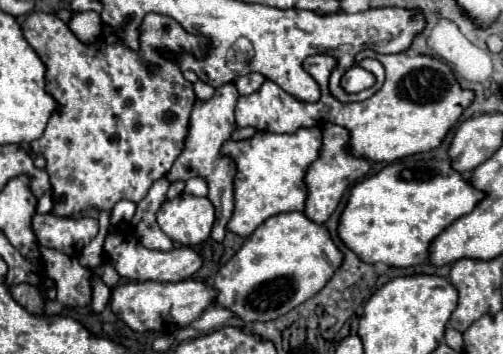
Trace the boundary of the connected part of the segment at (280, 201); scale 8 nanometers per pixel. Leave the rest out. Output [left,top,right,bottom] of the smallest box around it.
[223,128,321,238]

